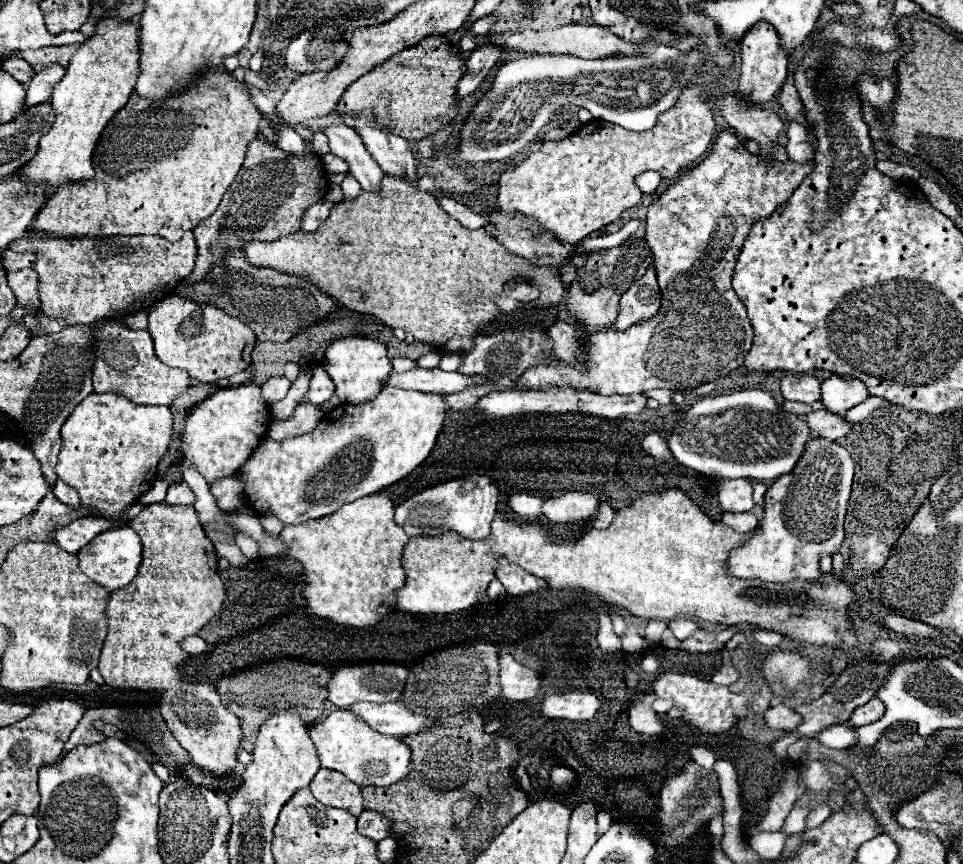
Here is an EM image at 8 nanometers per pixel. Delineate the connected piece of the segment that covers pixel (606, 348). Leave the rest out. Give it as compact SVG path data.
M720 132L718 138L716 138L716 144L710 152L710 156L698 164L696 168L692 168L690 172L682 174L678 178L678 182L670 184L656 202L650 204L648 208L648 220L646 220L646 242L652 250L652 256L654 256L654 268L656 268L656 276L658 276L658 286L660 286L660 292L662 292L662 306L658 310L658 314L654 318L650 318L648 322L644 324L636 324L624 332L616 332L612 328L602 328L602 330L596 330L592 334L588 334L580 346L578 346L578 352L576 352L576 360L578 364L584 364L584 370L578 370L576 366L570 366L566 364L564 360L560 358L554 358L550 360L548 364L536 364L532 368L528 368L524 374L520 374L514 384L518 390L552 390L552 388L574 388L574 390L588 390L588 392L600 392L600 394L636 394L636 392L648 392L648 390L654 390L654 388L668 388L668 390L688 390L688 388L696 388L700 384L706 384L706 382L714 382L726 374L730 374L732 370L736 370L744 356L748 354L750 350L750 344L752 344L752 326L750 326L750 320L746 316L746 308L744 304L740 302L740 298L736 296L734 288L732 288L732 274L734 274L734 266L736 266L736 258L740 254L740 248L744 244L744 240L748 238L748 232L752 228L752 224L760 222L760 220L766 220L768 216L772 216L772 212L782 206L788 196L792 196L792 192L798 188L798 184L802 182L804 176L808 176L808 172L812 172L814 164L812 162L804 162L804 164L794 164L794 162L762 162L758 156L750 154L744 144L732 134L732 132Z

